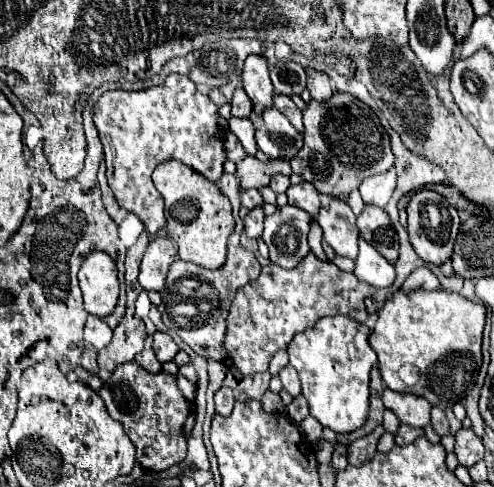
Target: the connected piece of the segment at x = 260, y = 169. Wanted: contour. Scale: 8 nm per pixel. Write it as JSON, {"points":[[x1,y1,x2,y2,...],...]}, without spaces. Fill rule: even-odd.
{"points":[[245,155,245,159,237,161,237,173,241,177,243,189,259,189,261,185,269,185,271,177,277,173,290,176,291,169,289,163,283,159,259,161,253,155]]}

